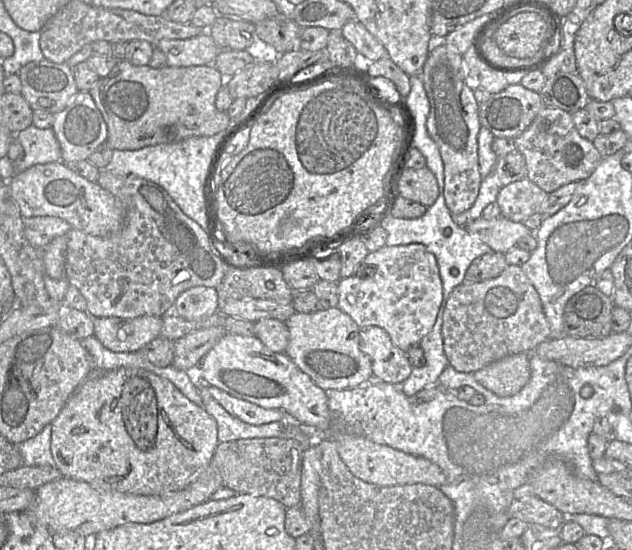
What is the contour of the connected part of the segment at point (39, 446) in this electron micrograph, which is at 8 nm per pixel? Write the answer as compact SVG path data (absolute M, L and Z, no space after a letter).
M50 423L39 434L16 446L22 456L23 465L55 466L51 453L51 432Z

